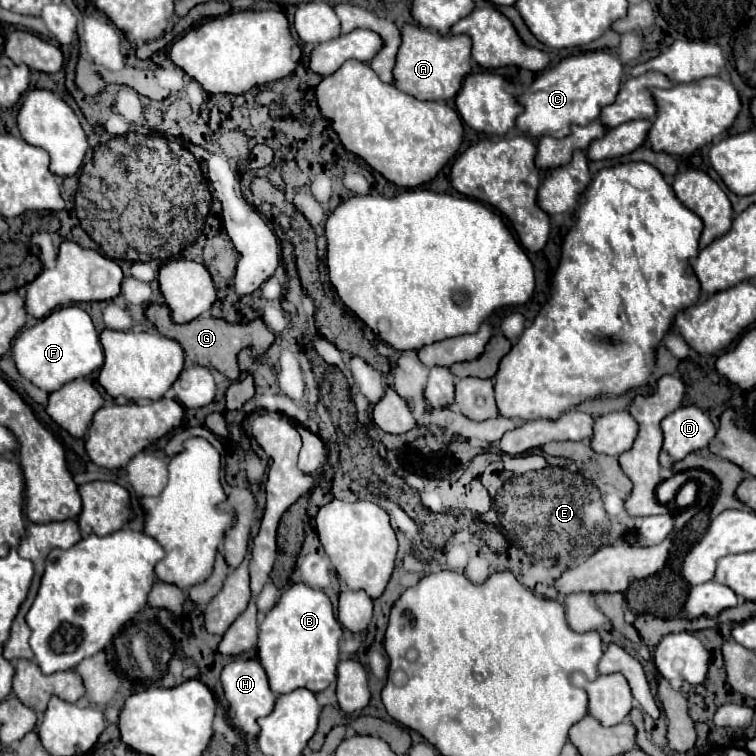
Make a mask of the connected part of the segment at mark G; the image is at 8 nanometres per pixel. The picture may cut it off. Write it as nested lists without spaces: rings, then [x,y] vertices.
[[[151,304],[147,308],[147,318],[157,326],[157,330],[167,336],[177,340],[185,354],[199,366],[203,368],[213,368],[219,370],[221,374],[225,374],[231,380],[239,378],[239,366],[237,366],[237,354],[243,348],[257,348],[257,350],[265,350],[273,344],[273,332],[265,326],[265,322],[261,318],[255,318],[247,324],[231,324],[227,320],[221,318],[195,318],[191,324],[175,324],[171,320],[171,310],[167,306],[161,304]]]

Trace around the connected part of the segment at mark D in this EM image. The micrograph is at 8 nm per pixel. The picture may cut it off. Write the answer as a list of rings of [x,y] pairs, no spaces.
[[[681,406],[677,408],[675,412],[671,412],[669,416],[663,418],[661,422],[661,430],[663,430],[663,450],[661,450],[661,456],[659,456],[659,462],[661,462],[661,468],[665,470],[673,470],[673,464],[683,460],[687,454],[695,452],[695,450],[701,450],[705,448],[713,436],[715,436],[715,426],[709,418],[709,414],[697,406]]]

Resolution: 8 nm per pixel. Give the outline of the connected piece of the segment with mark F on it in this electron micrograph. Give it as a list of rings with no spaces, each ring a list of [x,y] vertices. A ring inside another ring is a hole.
[[[65,306],[51,312],[39,324],[25,328],[13,342],[13,360],[19,374],[45,392],[55,392],[75,378],[89,376],[103,366],[103,358],[99,334],[89,314],[79,306]]]

